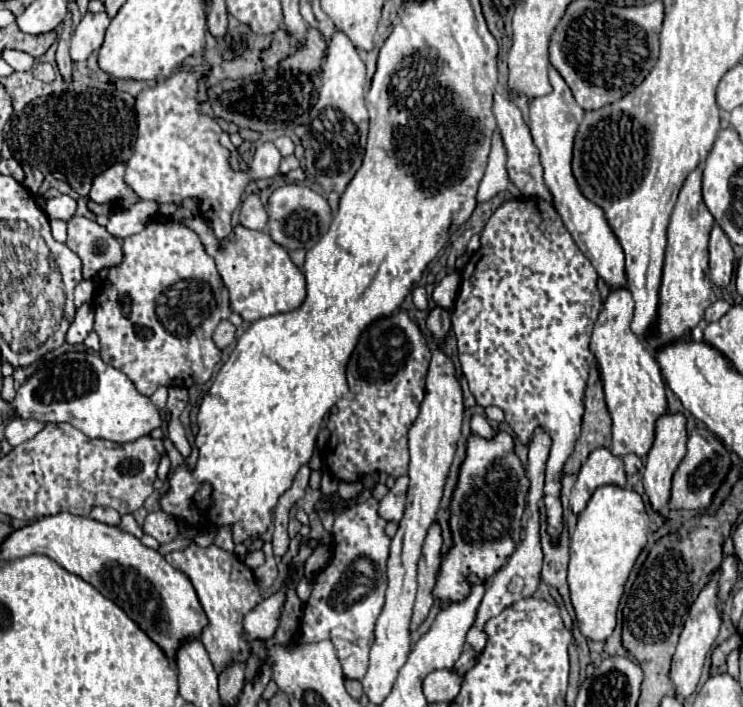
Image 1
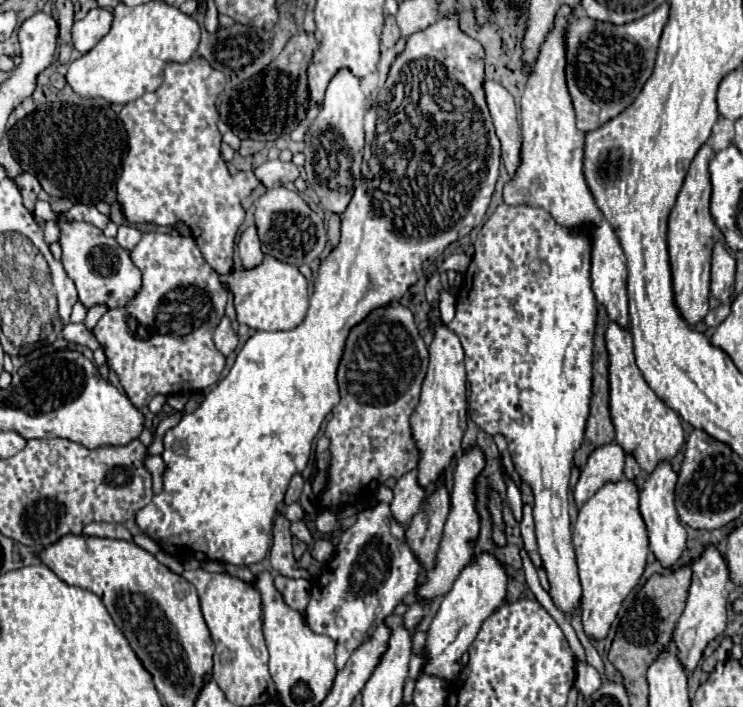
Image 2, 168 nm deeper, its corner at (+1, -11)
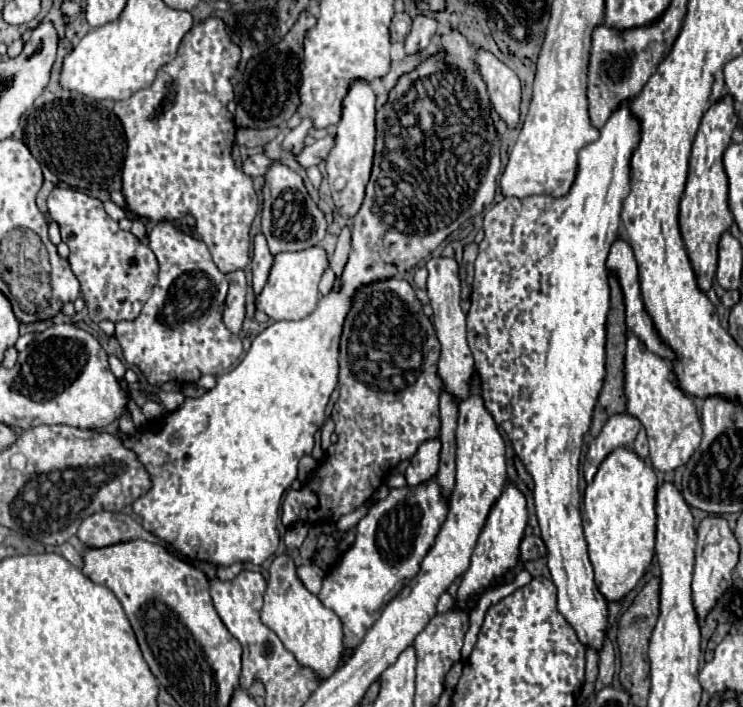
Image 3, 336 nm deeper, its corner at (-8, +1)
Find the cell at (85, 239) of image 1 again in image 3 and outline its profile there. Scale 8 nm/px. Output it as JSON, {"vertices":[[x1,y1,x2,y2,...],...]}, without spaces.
{"vertices":[[53,188,47,198,49,214,61,228,61,238,69,246,69,264,81,282,81,296,87,302,91,320,133,320,157,280,157,260,149,246,141,244,131,232,119,228,119,224,107,216,101,200,91,198,73,188]]}

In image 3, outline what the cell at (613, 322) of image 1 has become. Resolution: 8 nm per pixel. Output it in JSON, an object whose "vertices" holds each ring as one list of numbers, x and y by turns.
{"vertices":[[629,330,625,352,625,396,627,414,639,418,647,432,653,466,657,470,671,472,687,464,701,440,701,422,697,418,695,404,677,388,671,364,661,356,649,352,647,346]]}

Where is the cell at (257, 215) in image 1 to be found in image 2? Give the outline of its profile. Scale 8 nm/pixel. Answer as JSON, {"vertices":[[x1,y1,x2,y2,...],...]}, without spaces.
{"vertices":[[250,226,242,232,240,236,240,242,238,242,238,252,240,252,240,258,242,258,242,264,246,270,252,270,256,268,258,264,262,264,264,256,262,256,262,250,260,250,260,240,258,240,258,234,256,234,256,228]]}

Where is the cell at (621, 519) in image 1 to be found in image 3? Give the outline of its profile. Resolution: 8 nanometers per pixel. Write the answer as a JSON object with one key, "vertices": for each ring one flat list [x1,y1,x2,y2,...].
{"vertices":[[627,448,611,452,583,494,581,516,585,540,595,568,595,584,607,602,623,600,653,560,657,478,653,468,637,458]]}

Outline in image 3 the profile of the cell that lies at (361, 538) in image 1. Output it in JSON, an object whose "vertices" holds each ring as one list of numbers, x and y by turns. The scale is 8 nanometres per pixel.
{"vertices":[[435,480,415,488,393,488,387,498,375,502,357,524,353,546,325,576,319,600,343,622,345,650,359,646,365,632,379,618,383,606,417,576,425,554,435,544,447,516,447,500]]}

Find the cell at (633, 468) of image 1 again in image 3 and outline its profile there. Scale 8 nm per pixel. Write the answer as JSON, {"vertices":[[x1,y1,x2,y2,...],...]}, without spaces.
{"vertices":[[643,430,637,434,637,438,635,438,635,442,633,442,633,452,635,452,639,458,643,458,643,460,647,460,647,458,649,458,647,436,645,436,645,432,643,432]]}

